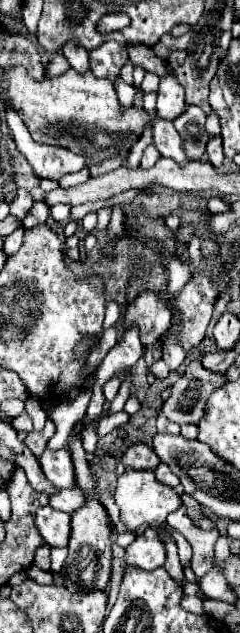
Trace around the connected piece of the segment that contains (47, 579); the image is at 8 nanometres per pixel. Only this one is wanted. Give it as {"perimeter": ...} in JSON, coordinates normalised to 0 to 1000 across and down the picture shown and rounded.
{"perimeter":[[[129,894],[129,897],[113,900],[113,910],[121,910],[129,916],[163,919],[163,923],[221,923],[221,904],[213,904],[213,900],[179,904],[179,900],[163,900],[163,897]]]}

